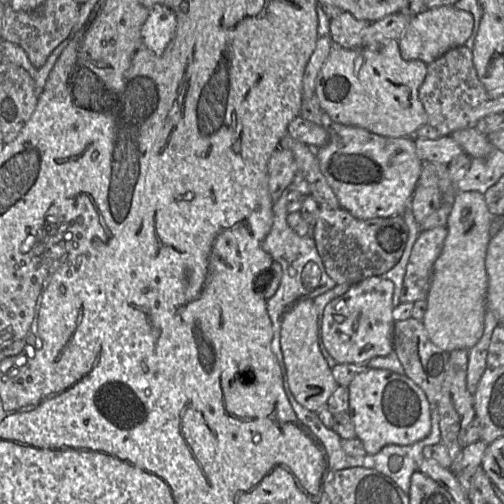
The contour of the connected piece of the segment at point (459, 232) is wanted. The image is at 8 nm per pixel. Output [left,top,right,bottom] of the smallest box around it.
[422,192,492,351]

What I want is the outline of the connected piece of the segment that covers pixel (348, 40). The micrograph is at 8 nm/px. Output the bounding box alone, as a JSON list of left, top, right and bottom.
[329,12,373,49]

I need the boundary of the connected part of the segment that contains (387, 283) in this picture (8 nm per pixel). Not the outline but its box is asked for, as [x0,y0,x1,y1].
[319,276,398,364]

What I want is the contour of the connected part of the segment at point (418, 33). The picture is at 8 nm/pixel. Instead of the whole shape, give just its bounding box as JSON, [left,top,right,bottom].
[398,6,474,65]

